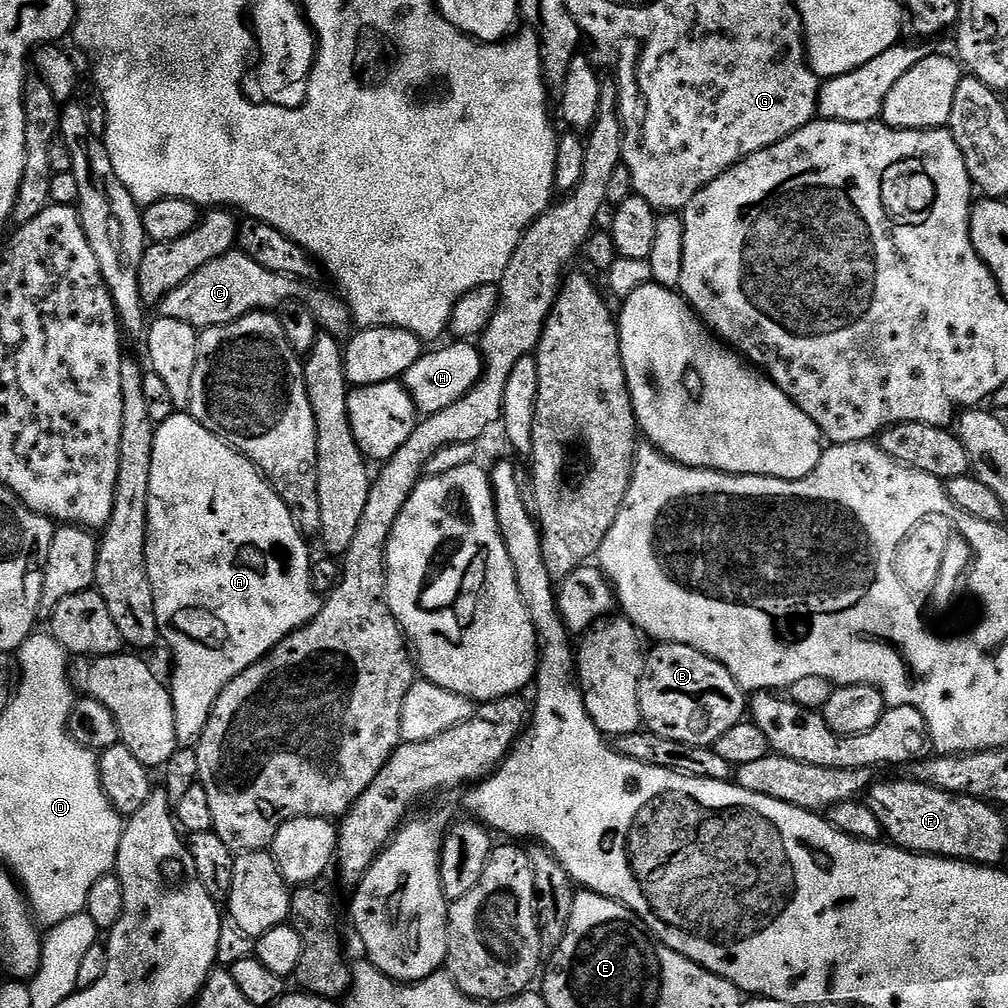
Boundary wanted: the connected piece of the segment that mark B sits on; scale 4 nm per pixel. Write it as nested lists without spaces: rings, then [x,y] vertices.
[[[660,642],[655,647],[656,649],[652,653],[649,651],[645,655],[644,671],[640,673],[640,718],[643,727],[654,734],[662,734],[662,738],[670,738],[674,742],[686,742],[690,746],[706,746],[707,748],[715,746],[718,738],[722,738],[722,734],[726,734],[726,730],[730,730],[730,726],[739,724],[741,720],[745,719],[746,693],[744,689],[740,687],[740,683],[730,674],[730,670],[726,670],[726,666],[722,666],[714,658],[710,658],[690,646]]]

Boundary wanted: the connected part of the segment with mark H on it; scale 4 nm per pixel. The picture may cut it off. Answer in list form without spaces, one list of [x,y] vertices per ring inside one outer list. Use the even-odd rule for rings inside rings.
[[[451,342],[437,352],[425,351],[424,355],[406,370],[402,378],[404,389],[410,394],[417,413],[421,417],[438,414],[438,410],[446,410],[446,406],[454,406],[458,398],[466,395],[480,381],[484,373],[484,358],[480,349],[472,342]]]

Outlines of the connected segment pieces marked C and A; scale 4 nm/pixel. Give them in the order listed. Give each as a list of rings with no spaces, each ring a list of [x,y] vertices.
[[[233,250],[206,262],[206,266],[190,274],[190,278],[186,278],[186,282],[182,282],[178,290],[170,290],[170,294],[160,299],[158,312],[161,316],[178,318],[178,322],[186,322],[198,330],[203,330],[219,324],[229,324],[257,310],[279,309],[287,300],[299,300],[307,304],[310,311],[316,315],[317,324],[327,335],[347,337],[354,328],[348,301],[335,291],[327,292],[324,288],[316,287],[320,286],[309,286],[303,280],[266,270],[266,266],[258,266],[258,262],[254,262],[254,258],[250,258],[246,253]]]
[[[173,414],[169,420],[162,422],[156,429],[154,438],[154,458],[150,466],[150,502],[148,503],[148,537],[146,538],[146,566],[150,574],[150,586],[154,590],[154,610],[158,618],[158,626],[163,643],[168,643],[172,651],[172,660],[176,669],[170,679],[170,691],[174,702],[174,730],[176,742],[180,748],[192,748],[199,744],[200,735],[204,733],[206,722],[212,713],[217,698],[222,690],[242,670],[254,666],[263,656],[268,655],[272,649],[277,648],[292,632],[297,632],[306,626],[320,612],[322,597],[314,590],[312,585],[313,553],[308,553],[309,541],[306,539],[292,512],[278,498],[278,494],[267,478],[259,472],[251,462],[236,448],[232,448],[220,437],[202,426],[190,414]]]

